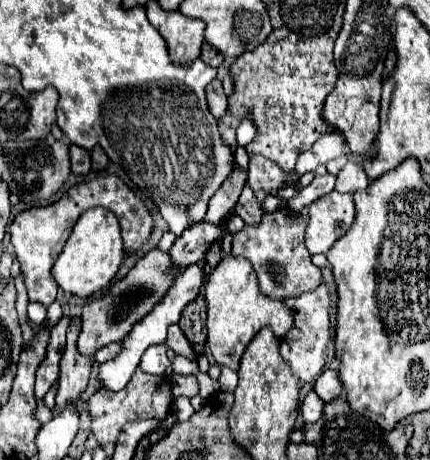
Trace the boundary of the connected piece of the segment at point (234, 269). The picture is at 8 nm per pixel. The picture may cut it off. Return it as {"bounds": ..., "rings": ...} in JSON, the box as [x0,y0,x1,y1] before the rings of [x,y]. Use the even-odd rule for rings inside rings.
{"bounds":[205,257,293,369],"rings":[[[223,257],[217,269],[209,275],[209,283],[205,285],[207,299],[207,345],[217,361],[217,365],[239,369],[241,355],[245,353],[251,339],[263,329],[269,327],[277,339],[283,339],[287,331],[293,327],[291,309],[277,301],[267,299],[257,285],[257,275],[243,257]]]}

